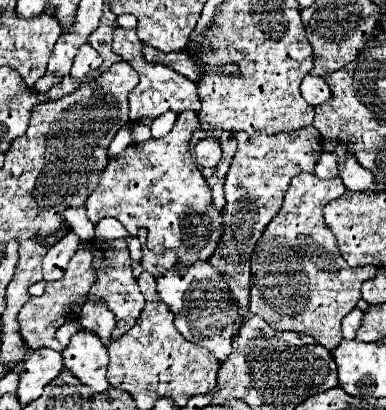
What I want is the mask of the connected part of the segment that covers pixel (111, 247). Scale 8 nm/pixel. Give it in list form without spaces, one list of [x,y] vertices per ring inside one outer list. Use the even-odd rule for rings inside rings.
[[[121,238],[121,240],[107,240],[107,242],[101,242],[101,240],[89,240],[89,250],[93,252],[93,270],[97,274],[97,280],[89,292],[89,300],[103,300],[107,304],[107,308],[115,314],[115,320],[117,320],[117,328],[113,330],[113,340],[121,338],[129,328],[133,328],[135,320],[139,318],[141,310],[143,310],[143,294],[137,286],[137,280],[133,276],[133,270],[131,270],[131,258],[129,258],[129,248],[127,248],[127,242]]]

